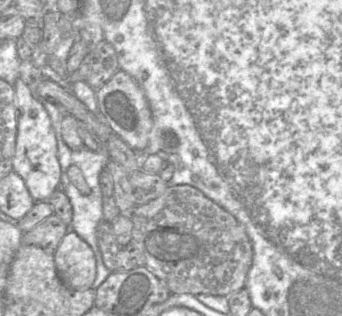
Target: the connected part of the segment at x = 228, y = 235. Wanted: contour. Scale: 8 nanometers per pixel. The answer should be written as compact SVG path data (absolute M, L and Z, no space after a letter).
M187 184L168 186L159 197L136 205L130 219L133 222L130 243L142 251L144 265L167 285L172 294L228 297L245 288L253 261L252 242L244 225L199 189Z

